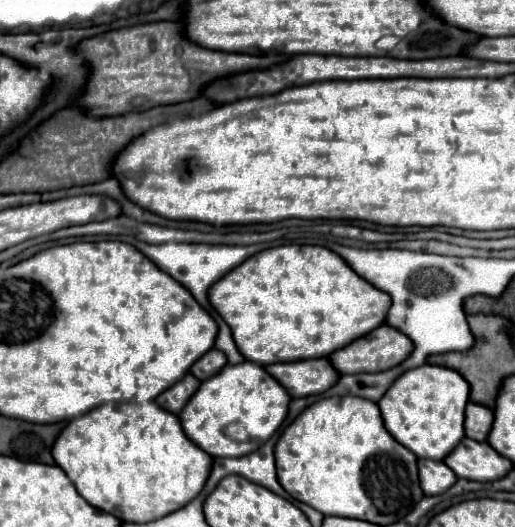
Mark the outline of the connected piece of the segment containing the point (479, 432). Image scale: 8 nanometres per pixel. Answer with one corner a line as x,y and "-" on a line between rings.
467,403
465,407
465,435
475,441
485,441
493,425
493,411
485,405

